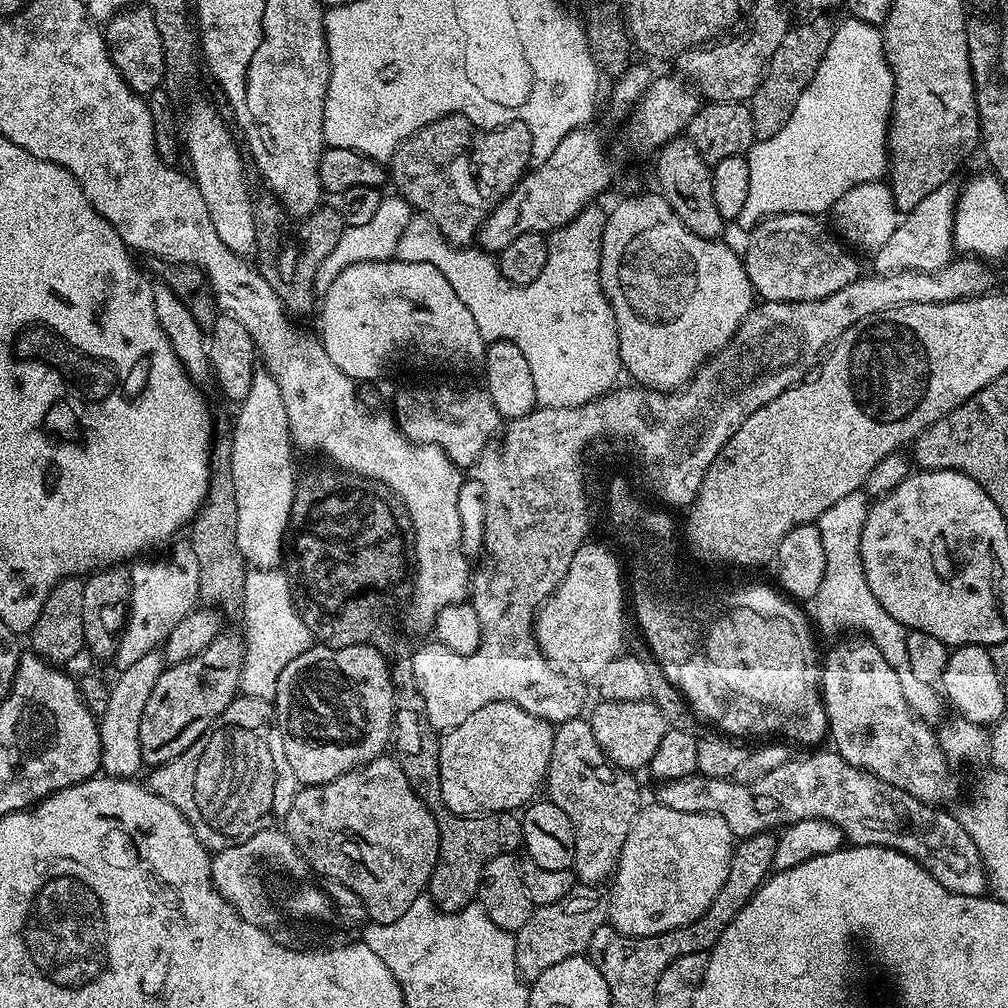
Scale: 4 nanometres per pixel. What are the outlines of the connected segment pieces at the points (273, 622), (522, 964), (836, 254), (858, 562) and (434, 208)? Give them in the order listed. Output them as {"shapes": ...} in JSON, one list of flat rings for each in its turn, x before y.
{"shapes":[[[253,566,245,571,243,616,244,664,240,668,239,691,259,700,275,701,278,674,282,674,288,663,294,662,298,654,306,654,306,650,314,644,310,626,302,622,292,601,292,585,288,582,287,571,279,567]],[[580,884,566,894,566,898,558,898,558,902,541,904,533,911,530,922,514,933,516,937,516,965,525,981,531,982,546,974,550,966,562,962,566,958,583,956,587,953,590,942,594,938,594,930,598,930,603,924,609,923,608,919,608,896,600,893,599,887,590,884]],[[778,214,768,216,751,229,749,236,752,237,748,240,748,249,743,249,742,259,753,293,761,301,821,300,844,286,850,286,850,282,861,275,862,269,854,258,856,256,818,221,810,214]],[[861,490,854,494,846,494,846,498,834,502,830,510,826,510,820,515,820,519,815,521,816,528,822,534,822,547,826,553,826,574,822,574,822,586,818,586,818,594,810,601,810,616,816,620,828,632,844,632,849,628,849,633,862,634,863,639,868,640,878,650,882,650,882,658,894,666,894,674,898,674,898,682,906,686,913,683,910,674,910,658,906,655,906,642,904,637,906,630,886,610,882,610,882,602,874,598,874,590,870,590,870,582,866,582,866,570,862,566,862,554,860,553,860,543,862,542,862,526,866,526,866,518,870,507,870,497,867,492]],[[453,114,419,128,409,140,400,143,390,161,390,180,396,183,395,191,417,213,429,216,437,224,449,243,468,246,477,239,484,221,514,190,532,163,532,135,524,124,517,122,489,130,474,126,465,116]]]}

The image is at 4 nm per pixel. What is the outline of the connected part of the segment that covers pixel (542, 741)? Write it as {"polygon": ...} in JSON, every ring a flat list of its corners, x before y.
{"polygon":[[490,702,490,706,470,714,462,726,454,726,440,740,440,789,446,806,454,814,469,818,488,814,484,812,499,814,523,809,545,783,555,733,555,727,547,720,534,718,534,714,526,714,522,706,510,702]]}

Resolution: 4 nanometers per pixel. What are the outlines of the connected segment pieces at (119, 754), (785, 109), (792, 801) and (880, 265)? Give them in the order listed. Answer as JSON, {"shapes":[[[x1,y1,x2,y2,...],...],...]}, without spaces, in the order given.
{"shapes":[[[159,651,142,654,134,666,123,669,116,681,111,681,109,702,104,714,98,717,100,725,100,767,107,775,132,778,139,768,145,767,140,745,140,727,142,726,142,710,146,710,146,702,150,702,150,693,154,691,154,682,158,682,164,673,165,663]],[[816,14,809,24,789,27,788,33,778,42,778,50,774,50,768,70,764,73,764,81,752,95,750,107,756,140,774,138,786,122,790,122,790,114,794,114,794,106,798,106,798,98,802,98,802,90,810,86,814,74,818,70,820,60,826,54,826,46,830,46,830,38,834,34,836,24,831,15]],[[835,750,820,752,817,756,808,756,805,760,789,758,778,770,771,770,766,778,758,778,758,782,743,784,731,778,710,778,709,776,687,776,665,780,659,785,654,796,655,803,670,806,670,810,682,810,682,814,714,814,730,826,733,837,743,838,757,836,763,832,775,833,785,826,802,822,803,819,824,819,833,823,841,831,843,839,852,846,878,846,898,850,910,859,917,860,946,890,954,894,967,896,983,896,989,891,988,871,984,869,984,860,980,856,978,846,974,846,974,838,970,838,964,825,955,815,952,816,940,806,923,804,918,798,906,794,906,790,898,790,898,786,890,786,877,776,863,772,847,764,840,753]],[[947,182,938,186,899,221,890,240,874,253,877,273,936,272,949,264,954,256,952,231,956,221,956,202,960,199,960,188,953,184]]]}

